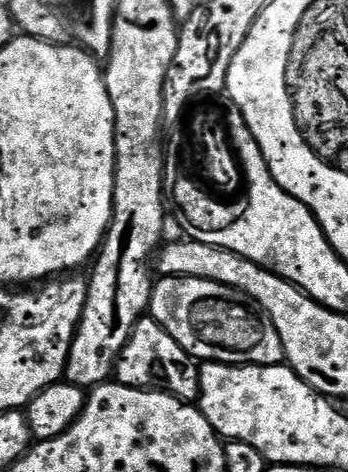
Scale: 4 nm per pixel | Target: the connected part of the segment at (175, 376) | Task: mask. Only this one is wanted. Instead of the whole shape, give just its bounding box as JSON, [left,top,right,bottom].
[114,316,200,403]

